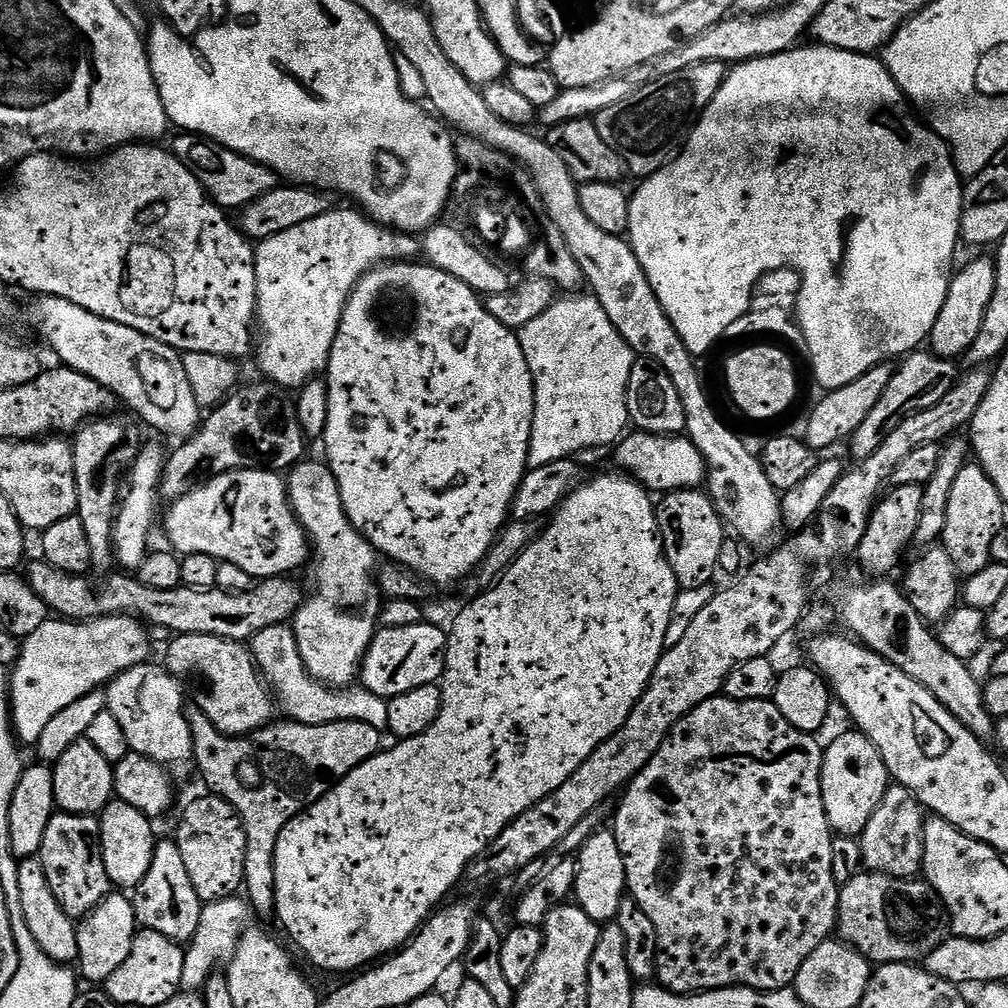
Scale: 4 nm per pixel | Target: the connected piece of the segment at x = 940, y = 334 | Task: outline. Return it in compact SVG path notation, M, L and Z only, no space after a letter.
M991 259L972 260L964 269L953 275L948 286L946 302L942 302L942 310L938 314L938 322L934 322L930 337L931 351L947 360L955 361L968 351L970 342L982 330L982 318L986 318L986 306L990 306L990 297L994 294L994 278L996 265Z

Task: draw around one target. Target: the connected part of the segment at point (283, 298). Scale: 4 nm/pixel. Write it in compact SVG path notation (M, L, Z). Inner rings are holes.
M333 207L318 218L310 218L310 222L301 222L255 245L256 318L259 335L260 332L264 335L258 340L260 368L271 383L285 390L299 390L327 369L350 294L367 272L389 262L412 262L421 255L421 241L413 233L386 228L363 211L352 208Z

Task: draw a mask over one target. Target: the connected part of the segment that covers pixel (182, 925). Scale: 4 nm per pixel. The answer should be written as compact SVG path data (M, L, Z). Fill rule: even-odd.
M161 839L154 850L154 862L142 878L142 882L130 896L140 928L149 928L166 938L177 942L190 942L198 930L198 918L204 904L190 883L190 874L186 874L186 865L182 863L182 850L178 850L175 839Z

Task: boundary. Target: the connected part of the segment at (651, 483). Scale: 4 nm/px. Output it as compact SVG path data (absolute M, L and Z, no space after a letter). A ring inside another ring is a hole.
M632 430L615 445L616 460L627 475L649 493L667 494L696 490L705 483L706 465L698 446L687 435L659 436L653 432Z

